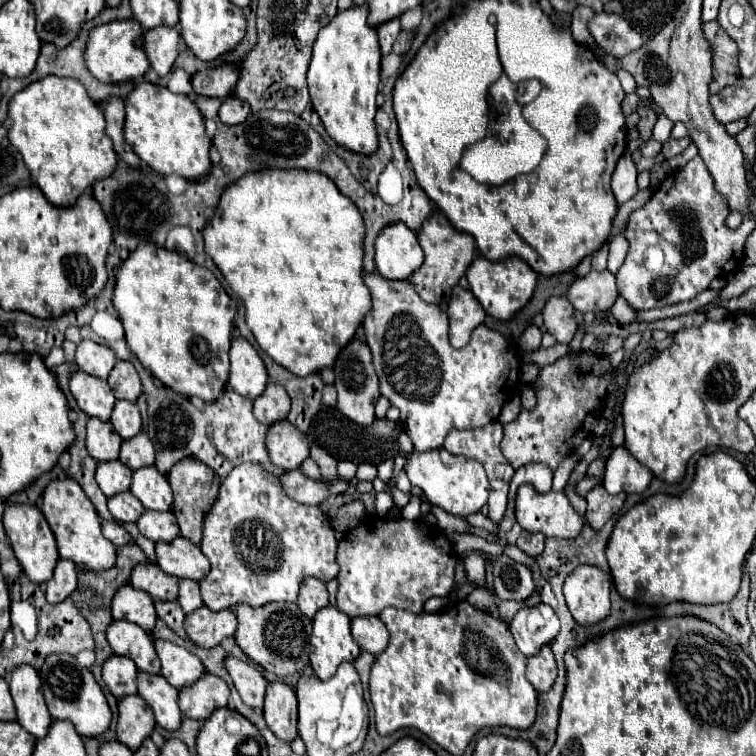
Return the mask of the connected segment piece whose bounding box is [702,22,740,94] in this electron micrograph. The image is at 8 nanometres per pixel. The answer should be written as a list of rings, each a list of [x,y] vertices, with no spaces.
[[[704,24],[704,36],[710,42],[712,50],[712,82],[710,82],[710,94],[718,94],[724,86],[732,86],[732,82],[738,80],[740,66],[738,66],[738,50],[736,42],[728,38],[728,34],[716,24]]]

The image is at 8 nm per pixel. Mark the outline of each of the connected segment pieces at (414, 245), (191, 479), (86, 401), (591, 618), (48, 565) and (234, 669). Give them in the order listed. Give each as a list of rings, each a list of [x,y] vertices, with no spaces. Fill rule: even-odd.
[[[394,222],[380,230],[374,250],[376,270],[390,280],[406,280],[424,262],[418,238],[404,222]]]
[[[184,458],[184,462],[178,462],[176,468],[172,468],[168,472],[168,482],[174,494],[174,506],[172,512],[178,518],[178,526],[180,526],[180,534],[188,540],[192,540],[194,544],[200,544],[202,540],[202,518],[204,512],[210,508],[210,504],[216,500],[218,496],[218,488],[220,488],[220,478],[214,478],[216,474],[212,472],[212,468],[204,466],[196,466],[194,458]],[[212,476],[212,478],[210,478]],[[204,482],[216,482],[212,486],[202,486]]]
[[[78,370],[70,378],[70,392],[76,398],[78,408],[82,412],[86,412],[88,416],[110,420],[116,398],[106,380]]]
[[[578,566],[564,582],[564,598],[578,624],[604,620],[610,614],[610,574],[596,566]]]
[[[12,504],[4,510],[4,528],[6,528],[6,536],[10,540],[10,546],[18,558],[24,574],[34,584],[48,582],[52,578],[54,566],[60,556],[58,556],[54,534],[50,530],[44,514],[40,514],[40,510],[32,504]]]
[[[228,656],[224,660],[224,666],[242,698],[242,702],[248,708],[260,710],[264,704],[264,690],[268,686],[268,680],[248,662],[242,662],[234,656]]]

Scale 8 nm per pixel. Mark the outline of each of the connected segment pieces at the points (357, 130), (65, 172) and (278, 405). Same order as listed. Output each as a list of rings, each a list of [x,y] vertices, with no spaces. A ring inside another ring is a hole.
[[[352,6],[338,12],[336,18],[320,30],[310,58],[308,90],[312,108],[322,118],[328,136],[358,154],[372,154],[378,146],[374,114],[378,108],[376,94],[380,84],[380,58],[378,34],[368,26],[366,6]]]
[[[46,76],[20,90],[8,104],[8,138],[22,154],[32,178],[54,206],[70,206],[96,180],[112,174],[116,152],[104,134],[104,114],[74,78]]]
[[[268,382],[264,394],[254,400],[254,414],[256,418],[270,426],[272,422],[284,420],[290,412],[290,398],[284,386],[276,386],[276,382]]]

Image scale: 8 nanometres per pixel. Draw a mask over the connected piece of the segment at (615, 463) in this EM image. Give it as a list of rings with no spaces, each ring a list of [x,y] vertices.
[[[618,446],[606,462],[606,474],[602,484],[610,494],[640,494],[650,486],[652,478],[652,472],[644,464],[636,462],[626,446]]]

